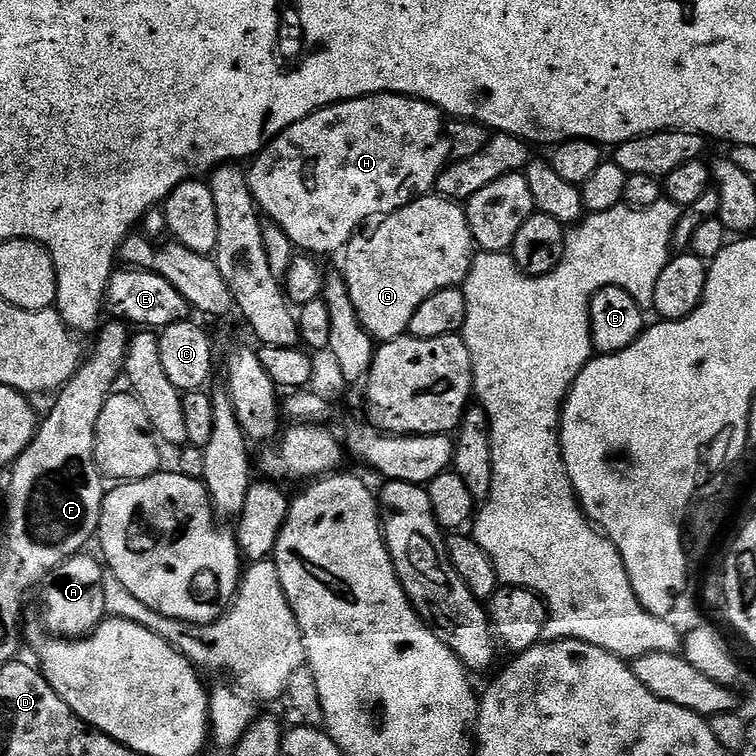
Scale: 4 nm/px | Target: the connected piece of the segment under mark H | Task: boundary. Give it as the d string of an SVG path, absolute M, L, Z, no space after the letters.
M383 92L373 96L363 96L357 100L344 100L341 104L332 104L329 108L319 108L316 112L311 112L306 118L294 122L285 132L279 132L272 139L272 142L265 146L251 161L252 168L247 169L248 185L256 200L256 207L273 225L280 227L285 232L290 242L301 253L315 254L317 257L324 258L327 252L339 253L343 250L361 226L375 221L377 218L388 216L392 212L397 212L399 208L406 206L411 200L416 200L419 196L427 196L435 189L436 180L440 176L441 170L450 160L447 147L442 146L445 136L446 117L444 113L433 104L427 104L424 100L419 100L413 96L399 96L393 92Z

